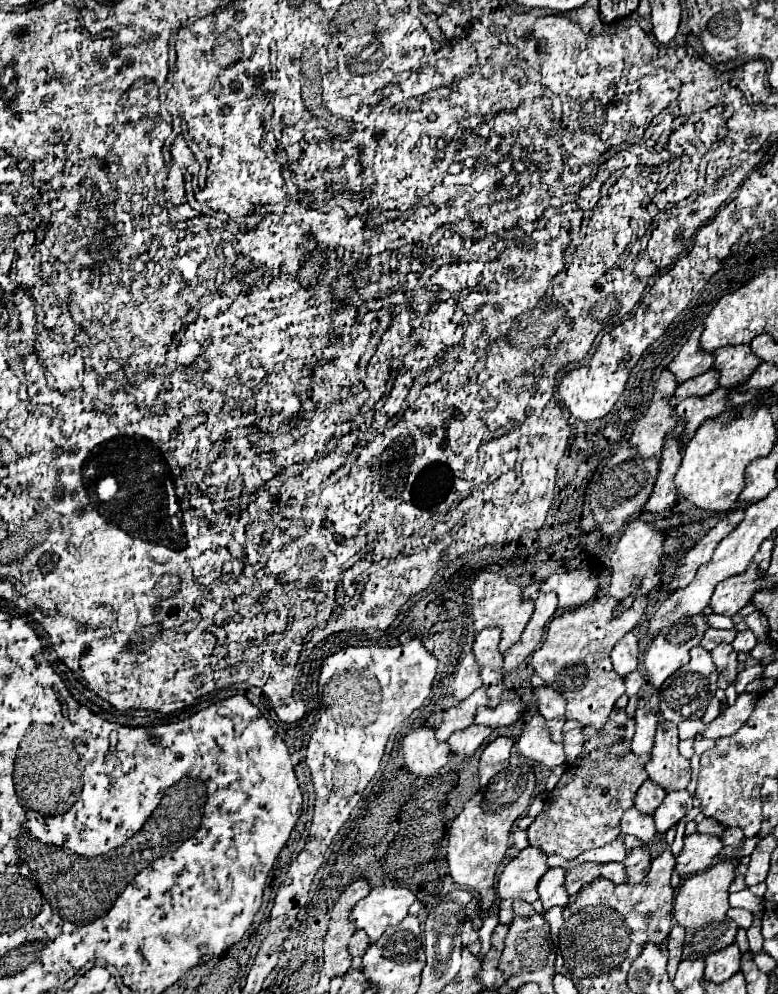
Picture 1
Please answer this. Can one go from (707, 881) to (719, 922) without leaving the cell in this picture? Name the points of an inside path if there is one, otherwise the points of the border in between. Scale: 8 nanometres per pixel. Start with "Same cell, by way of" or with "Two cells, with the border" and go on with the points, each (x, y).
Same cell, by way of (707, 902)

